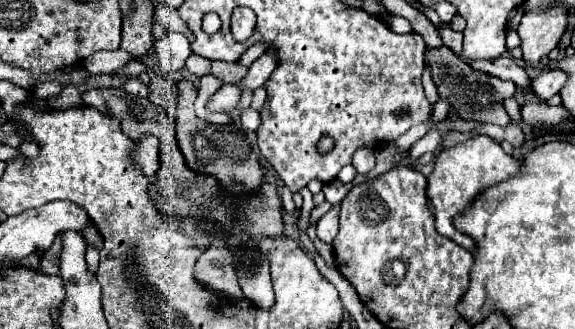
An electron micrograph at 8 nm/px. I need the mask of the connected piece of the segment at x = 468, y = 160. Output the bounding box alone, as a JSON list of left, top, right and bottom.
[427,136,519,252]

